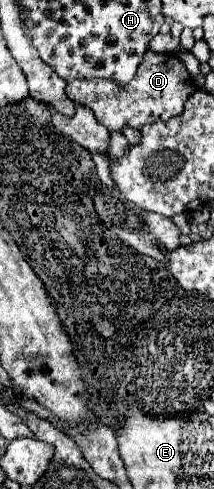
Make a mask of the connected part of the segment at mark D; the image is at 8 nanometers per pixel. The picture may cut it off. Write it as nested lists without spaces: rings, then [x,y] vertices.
[[[146,51],[136,77],[126,85],[118,87],[110,79],[74,79],[68,81],[66,95],[76,103],[88,107],[98,123],[108,127],[108,131],[122,131],[124,125],[140,129],[144,123],[168,121],[182,113],[186,99],[196,91],[192,75],[184,69],[176,55],[156,55],[154,51]]]

